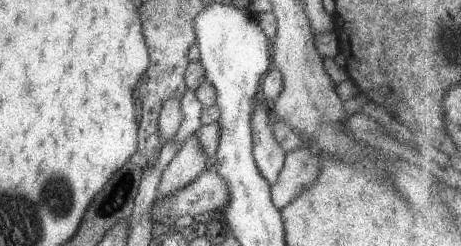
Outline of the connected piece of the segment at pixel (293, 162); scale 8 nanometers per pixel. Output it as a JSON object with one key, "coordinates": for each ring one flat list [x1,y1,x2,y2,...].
{"coordinates":[[307,146,294,148,284,157,276,181,270,185,270,199,277,210,310,187,320,173,320,158]]}

